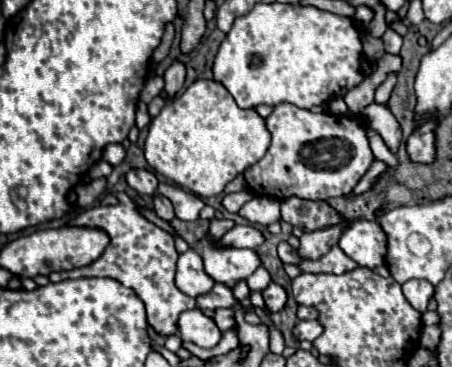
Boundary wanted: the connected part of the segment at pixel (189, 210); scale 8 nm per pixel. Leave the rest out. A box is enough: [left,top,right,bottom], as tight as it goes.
[169,185,205,219]

